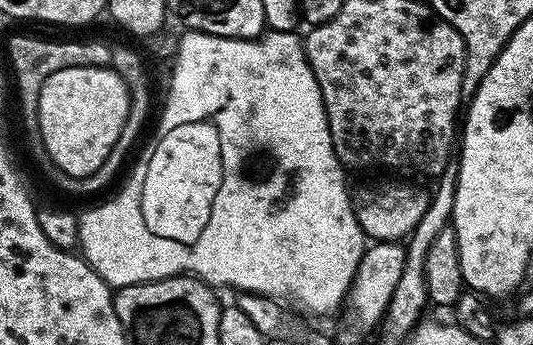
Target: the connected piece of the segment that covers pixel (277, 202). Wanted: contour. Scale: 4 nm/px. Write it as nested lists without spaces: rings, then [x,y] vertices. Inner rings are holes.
[[[186,31],[181,34],[179,39],[178,54],[174,59],[174,74],[172,75],[171,85],[165,94],[166,106],[162,109],[162,118],[158,121],[158,130],[154,133],[154,146],[146,149],[142,153],[142,158],[134,165],[134,174],[126,181],[126,186],[115,195],[111,201],[106,201],[103,205],[98,205],[95,209],[90,209],[86,214],[78,217],[78,245],[80,246],[81,256],[93,269],[102,277],[103,281],[111,287],[121,287],[123,285],[138,285],[141,281],[159,281],[165,277],[176,277],[179,275],[193,275],[206,282],[211,287],[228,287],[232,289],[240,289],[243,293],[259,293],[264,297],[272,297],[275,299],[287,299],[291,297],[298,305],[303,305],[306,309],[311,309],[314,313],[334,313],[338,308],[343,308],[344,302],[347,300],[350,285],[354,282],[354,276],[358,270],[358,264],[363,253],[368,248],[368,238],[362,232],[360,223],[354,214],[354,206],[352,204],[352,193],[346,190],[346,177],[344,166],[339,163],[338,157],[334,154],[332,147],[332,135],[328,127],[328,119],[326,118],[326,108],[318,95],[318,84],[316,79],[310,75],[310,70],[305,60],[298,59],[293,61],[292,53],[301,52],[302,37],[299,32],[293,33],[276,33],[267,32],[265,36],[257,40],[242,40],[232,37],[217,37],[216,35],[208,35],[207,33],[199,33],[197,31]]]

